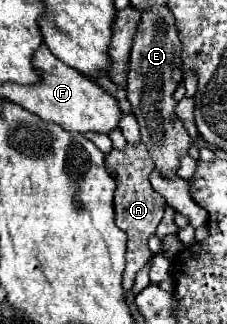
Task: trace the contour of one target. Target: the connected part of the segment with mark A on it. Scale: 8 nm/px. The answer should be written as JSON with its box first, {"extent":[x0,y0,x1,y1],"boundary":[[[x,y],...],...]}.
{"extent":[106,144,164,290],"boundary":[[[126,144],[124,150],[112,148],[112,152],[106,156],[106,168],[116,172],[116,192],[114,192],[114,210],[116,210],[116,226],[126,232],[128,236],[128,250],[126,250],[126,270],[122,276],[122,288],[130,290],[134,284],[136,274],[146,266],[146,262],[152,258],[152,252],[148,248],[148,238],[156,232],[156,226],[160,224],[164,216],[164,198],[152,190],[148,176],[154,170],[154,162],[150,160],[150,154],[146,152],[146,146],[140,144]]]}

